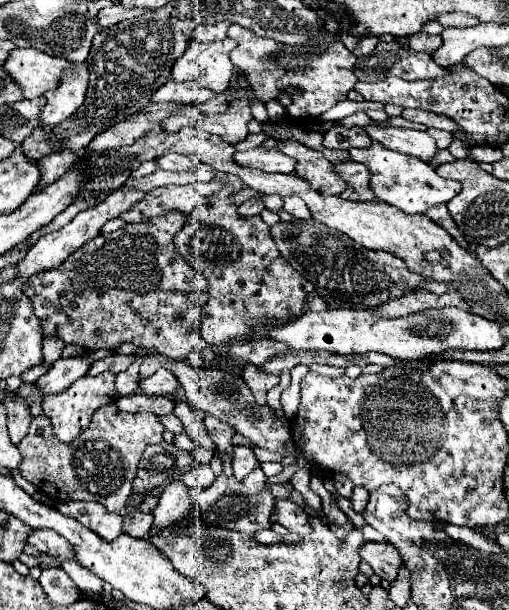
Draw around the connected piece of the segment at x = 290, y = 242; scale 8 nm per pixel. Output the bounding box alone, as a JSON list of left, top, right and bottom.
[271,219,451,309]

